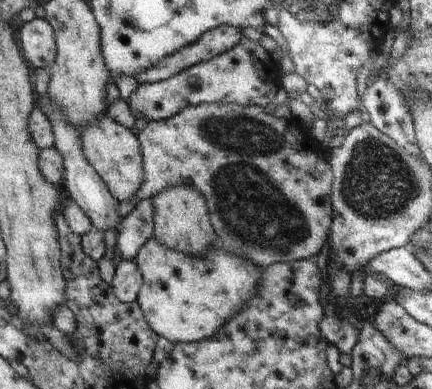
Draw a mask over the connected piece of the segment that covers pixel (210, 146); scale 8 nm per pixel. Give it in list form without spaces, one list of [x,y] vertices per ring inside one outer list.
[[[229,102],[206,103],[186,107],[176,114],[176,116],[166,120],[149,121],[138,135],[141,145],[143,146],[142,151],[145,166],[144,184],[142,184],[138,196],[134,196],[130,202],[120,202],[118,210],[120,210],[122,217],[125,217],[142,199],[150,199],[155,197],[158,193],[167,191],[172,187],[190,185],[191,187],[196,187],[207,198],[207,207],[210,210],[211,221],[215,227],[218,242],[221,244],[221,247],[226,251],[230,251],[233,255],[239,255],[242,256],[242,259],[248,259],[259,267],[265,269],[276,263],[296,262],[304,259],[313,260],[322,252],[322,248],[324,248],[326,244],[329,244],[329,235],[331,234],[331,226],[333,218],[335,217],[335,209],[331,199],[331,192],[335,182],[332,165],[328,164],[328,162],[310,146],[310,142],[308,142],[308,138],[306,138],[306,132],[302,132],[298,126],[296,126],[296,134],[292,132],[290,120],[268,114],[268,112],[264,110],[264,107],[258,105],[244,106]]]

